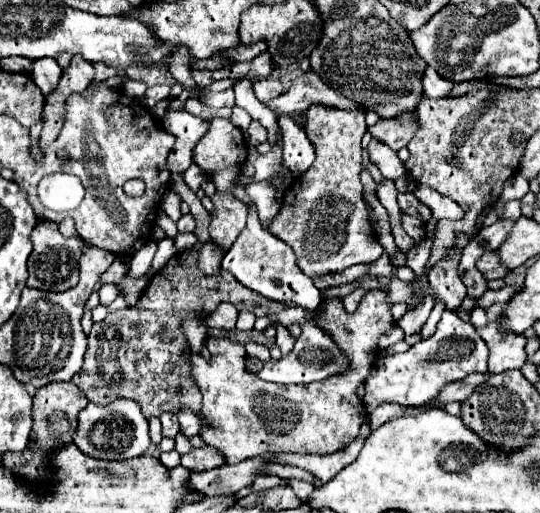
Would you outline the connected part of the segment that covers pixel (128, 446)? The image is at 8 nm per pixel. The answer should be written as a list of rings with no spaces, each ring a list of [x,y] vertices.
[[[118,399],[110,405],[88,403],[78,415],[78,427],[72,439],[82,453],[94,459],[112,459],[112,461],[140,457],[150,447],[148,421],[144,419],[140,407],[128,399]]]

